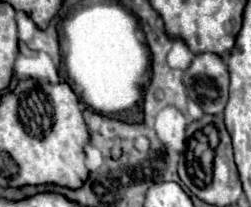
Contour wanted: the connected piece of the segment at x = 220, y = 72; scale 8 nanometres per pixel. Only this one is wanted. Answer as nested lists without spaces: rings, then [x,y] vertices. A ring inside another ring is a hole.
[[[196,54],[184,72],[184,86],[190,98],[198,98],[206,114],[222,114],[228,100],[228,68],[218,54]]]

